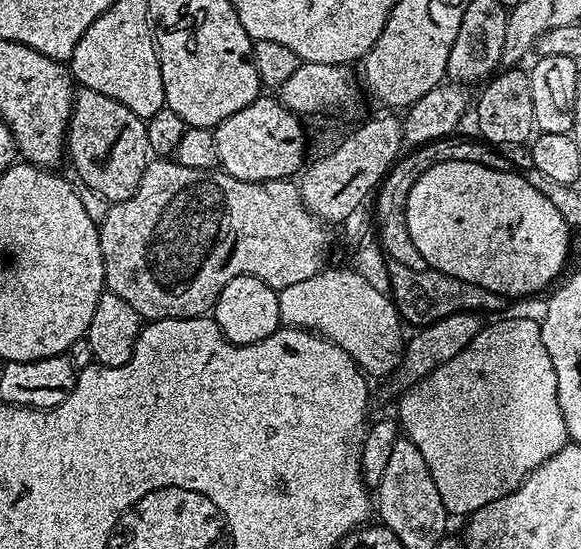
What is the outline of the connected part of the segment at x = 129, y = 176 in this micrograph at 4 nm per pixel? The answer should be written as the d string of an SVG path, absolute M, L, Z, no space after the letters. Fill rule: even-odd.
M80 87L72 101L66 140L66 155L69 160L72 158L76 179L111 204L126 201L138 189L138 181L142 181L142 173L150 161L147 128L145 120L130 113L126 105L118 105L114 97Z

